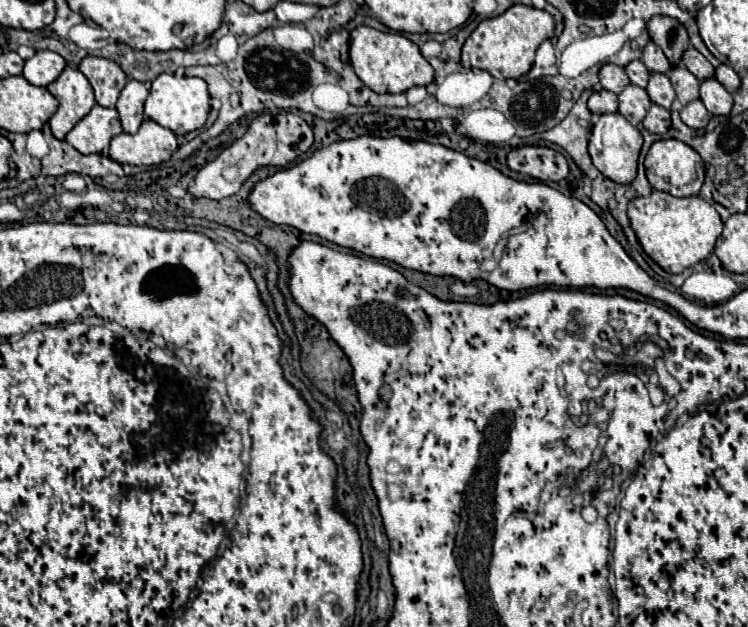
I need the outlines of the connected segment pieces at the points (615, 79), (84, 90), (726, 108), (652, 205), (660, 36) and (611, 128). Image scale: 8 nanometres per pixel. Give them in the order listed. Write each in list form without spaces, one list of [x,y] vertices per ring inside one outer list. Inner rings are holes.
[[[604,64],[602,70],[600,70],[600,84],[602,84],[604,90],[620,94],[630,84],[630,80],[628,80],[628,74],[622,66]]]
[[[66,68],[46,88],[60,102],[56,114],[50,118],[50,128],[52,134],[62,140],[96,104],[94,90],[82,72],[72,68]]]
[[[716,78],[702,80],[700,100],[704,102],[706,110],[716,116],[726,116],[732,110],[732,94]]]
[[[652,190],[650,196],[630,200],[628,218],[644,252],[670,274],[682,274],[696,262],[706,260],[714,252],[714,244],[722,234],[718,212],[700,196],[676,198],[666,192]]]
[[[654,16],[652,20],[648,20],[648,34],[652,42],[662,48],[668,62],[672,66],[678,66],[684,50],[690,44],[686,26],[670,16]]]
[[[602,114],[590,132],[590,156],[594,166],[616,184],[630,184],[636,178],[638,154],[642,148],[642,134],[622,114]]]

